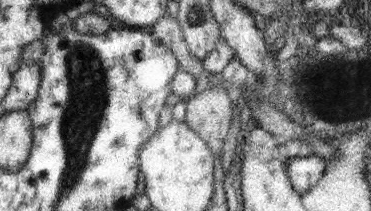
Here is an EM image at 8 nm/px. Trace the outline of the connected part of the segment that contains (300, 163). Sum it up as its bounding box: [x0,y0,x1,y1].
[287,156,327,194]

